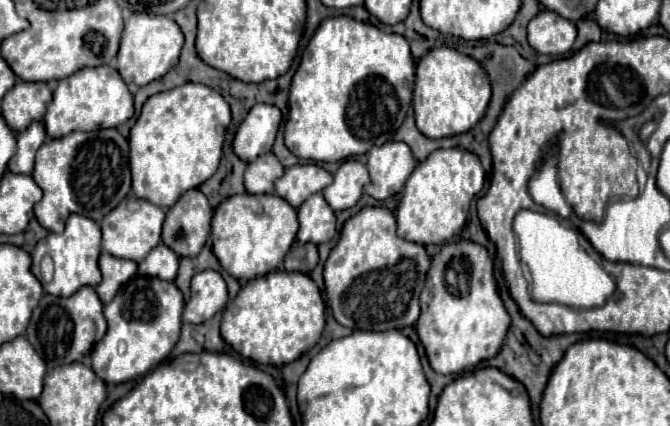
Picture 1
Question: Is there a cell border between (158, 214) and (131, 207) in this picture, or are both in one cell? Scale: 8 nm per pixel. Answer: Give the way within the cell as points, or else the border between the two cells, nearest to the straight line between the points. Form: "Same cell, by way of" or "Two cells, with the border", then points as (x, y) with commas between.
Same cell, by way of (155, 212)

